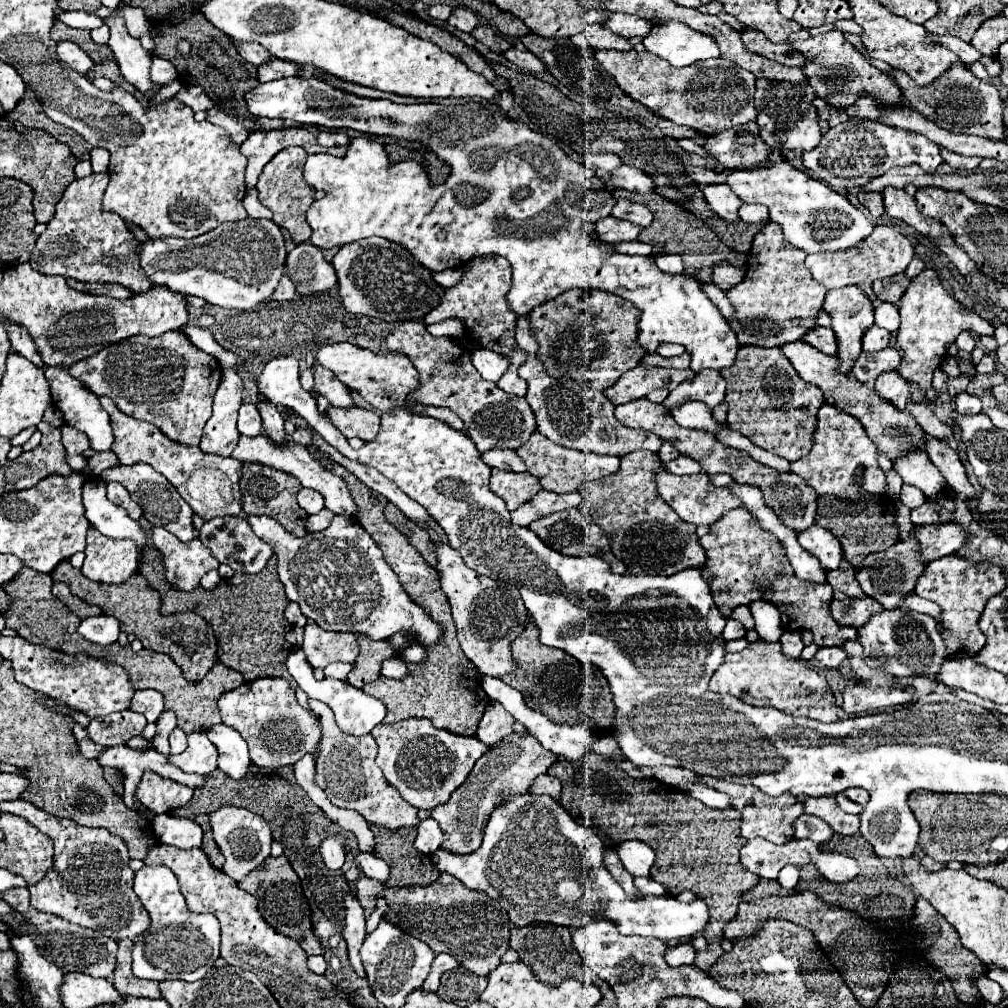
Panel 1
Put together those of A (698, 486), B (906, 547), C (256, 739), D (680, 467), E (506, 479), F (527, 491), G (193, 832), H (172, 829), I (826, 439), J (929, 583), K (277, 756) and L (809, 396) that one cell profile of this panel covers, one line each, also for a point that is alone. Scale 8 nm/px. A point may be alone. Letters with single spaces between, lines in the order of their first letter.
A
B
C K
D
E F
G H
I
J
L

